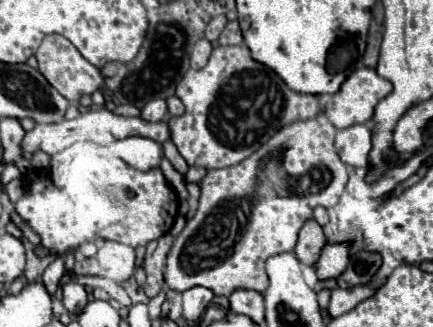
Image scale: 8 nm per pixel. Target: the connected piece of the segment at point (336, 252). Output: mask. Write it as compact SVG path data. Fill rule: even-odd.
M348 243L338 245L326 245L320 253L320 259L316 263L316 275L318 279L336 279L348 265Z

